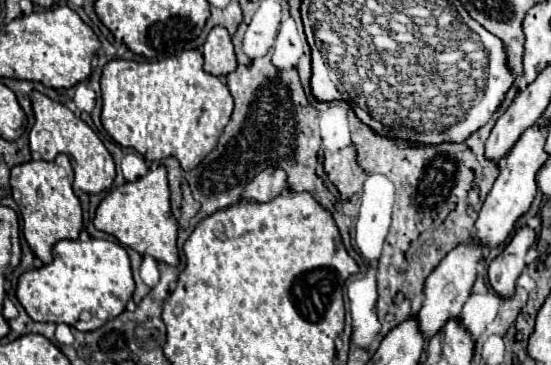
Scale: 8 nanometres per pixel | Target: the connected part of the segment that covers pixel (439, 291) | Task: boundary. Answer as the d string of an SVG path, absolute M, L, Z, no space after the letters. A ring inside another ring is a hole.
M472 240L462 242L460 246L452 248L440 260L440 266L436 266L436 270L432 270L432 274L426 278L426 284L424 284L426 298L424 298L424 304L422 304L420 312L418 312L420 330L422 330L424 336L436 334L446 324L448 318L460 314L466 298L472 292L472 284L476 280L476 266L478 266L478 262L482 258L482 250L484 250L484 246L476 246L476 242L472 242Z

